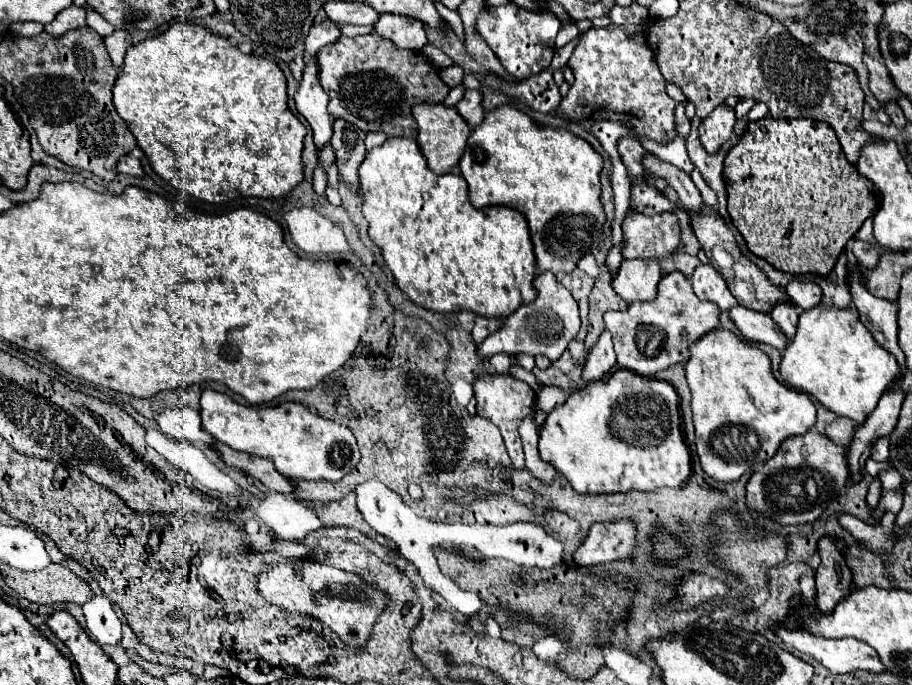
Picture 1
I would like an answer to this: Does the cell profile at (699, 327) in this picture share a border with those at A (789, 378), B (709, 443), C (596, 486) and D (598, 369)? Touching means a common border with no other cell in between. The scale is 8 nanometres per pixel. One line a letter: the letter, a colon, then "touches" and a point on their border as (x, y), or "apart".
A: apart
B: touches (697, 340)
C: touches (636, 372)
D: touches (613, 345)

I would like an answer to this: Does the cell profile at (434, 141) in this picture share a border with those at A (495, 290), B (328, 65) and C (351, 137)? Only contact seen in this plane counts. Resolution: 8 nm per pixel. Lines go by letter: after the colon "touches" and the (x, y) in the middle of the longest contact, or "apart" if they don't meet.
A: touches (426, 161)
B: touches (413, 116)
C: apart

